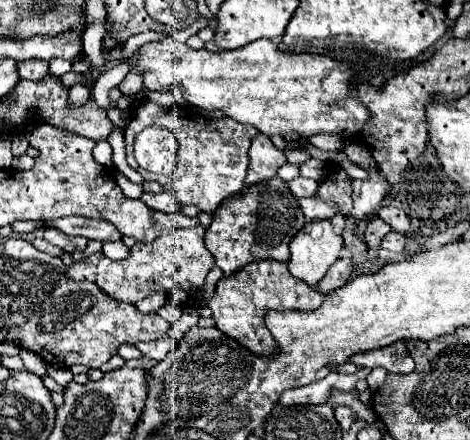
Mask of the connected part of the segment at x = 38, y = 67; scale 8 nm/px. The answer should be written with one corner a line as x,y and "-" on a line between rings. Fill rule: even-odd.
21,61
17,63
19,77
29,79
29,81
41,81
49,73
49,63
47,61

